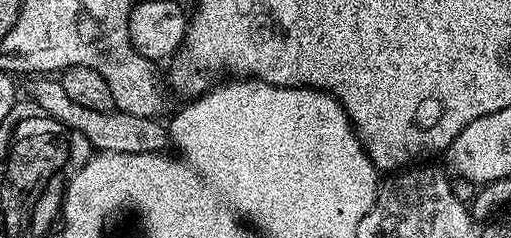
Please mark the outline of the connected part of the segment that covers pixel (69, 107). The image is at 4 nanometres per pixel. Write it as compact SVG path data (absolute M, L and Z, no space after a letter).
M38 78L34 84L33 103L39 104L47 116L56 118L64 126L76 130L90 143L91 149L112 154L148 154L149 152L165 153L166 128L161 119L152 116L124 114L120 111L101 112L80 106L80 102L72 102L68 94L64 94L64 86L58 78Z

